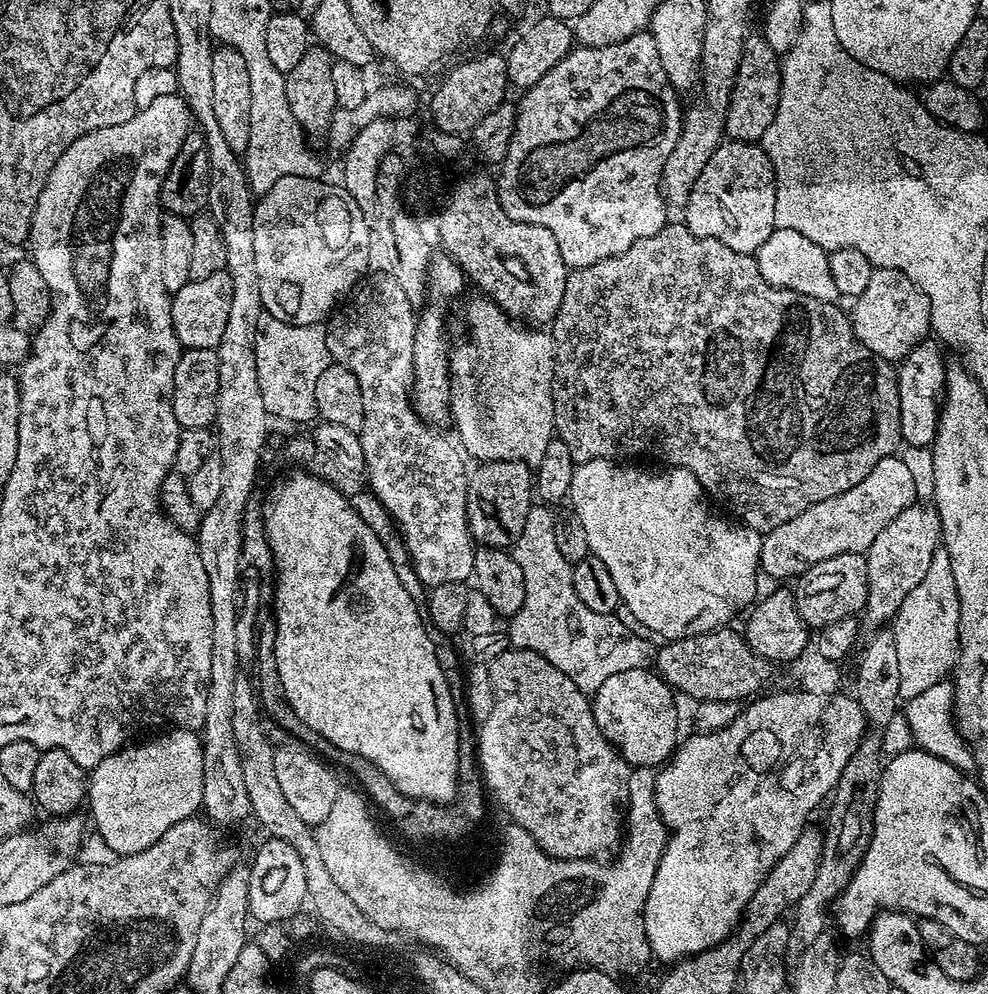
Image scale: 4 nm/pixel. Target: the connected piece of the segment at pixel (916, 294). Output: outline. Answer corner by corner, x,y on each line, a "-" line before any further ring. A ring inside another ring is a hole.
896,268
875,269
866,290
855,297
853,304
856,305
850,308
850,319
858,342
889,362
899,362
908,356
914,346
926,339
932,327
926,294

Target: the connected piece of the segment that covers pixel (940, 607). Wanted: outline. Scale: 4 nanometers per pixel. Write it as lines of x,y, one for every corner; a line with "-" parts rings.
940,562
935,565
934,574
922,578
922,582
906,594
902,606
896,611
894,631
898,646
900,695
905,701
943,681
955,669
960,654
959,609
960,600
956,596
952,573
947,563

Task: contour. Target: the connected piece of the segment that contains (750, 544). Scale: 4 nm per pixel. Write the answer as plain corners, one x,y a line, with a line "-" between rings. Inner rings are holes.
591,460
585,464
576,465
568,495
571,511
576,512
578,518
582,518
589,553
598,557
606,566
606,570
610,570
610,578
614,578
614,586
618,586
621,605
625,609
628,607
629,614
641,624
641,626
639,625
641,629
649,628
650,631
664,636
660,638
669,641
684,640
687,636
697,636
703,632
712,632
716,628
725,627
731,621
728,619
739,608
745,607
744,609
747,609
757,599
756,574
760,571
761,533
755,532
752,528
747,528
746,525
739,522
733,522
731,519
728,519
729,521
723,520
718,513
712,512
713,505
710,503
709,497
698,482
698,478
694,478
694,474
690,474
690,470
668,468
667,470
660,470
664,472
656,472
651,476
646,469
631,468
628,464
631,463
615,460

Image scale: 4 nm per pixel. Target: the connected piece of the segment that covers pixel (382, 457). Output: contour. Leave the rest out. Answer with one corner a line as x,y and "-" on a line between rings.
373,272
365,275
363,279
357,283
351,292
347,293
336,305
334,311
327,317
324,324
324,337
326,338
326,346
328,347
328,355
333,361
342,366
346,366
346,370
350,370
350,374
354,374
354,378
358,378
358,390
362,394
362,426
358,429
358,435
362,446
362,455
365,458
366,484
367,487
376,495
378,502
382,502
382,506
386,506
386,510
392,515
392,520
396,523
400,530
401,536
404,537
404,545
408,548
408,553
412,559
414,570
418,574
421,585
425,589
434,586
442,586
442,582
458,582
465,583
471,577
472,567
474,566
474,554
476,548
472,539
471,532
468,531
468,477
469,473
464,472
464,460
461,449
454,446
440,433
433,425
424,423
419,414
412,408
410,393
412,390
413,373
413,354
414,354
414,334
416,333
416,322
418,316
412,308
410,302
407,301
404,291
395,282
390,274
382,272

